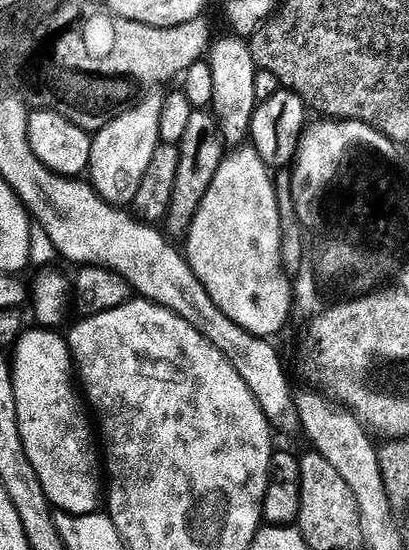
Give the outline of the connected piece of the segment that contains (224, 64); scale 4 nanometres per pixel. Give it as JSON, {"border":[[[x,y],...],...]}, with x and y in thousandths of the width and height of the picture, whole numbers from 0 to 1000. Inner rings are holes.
{"border":[[[562,67],[518,80],[506,95],[506,113],[523,142],[518,204],[538,224],[538,238],[553,262],[589,264],[611,251],[616,213],[633,189],[628,136],[633,124],[619,107],[606,76],[597,69]]]}

